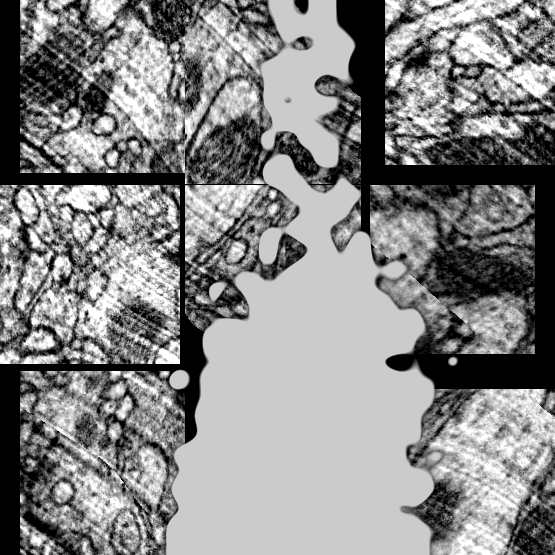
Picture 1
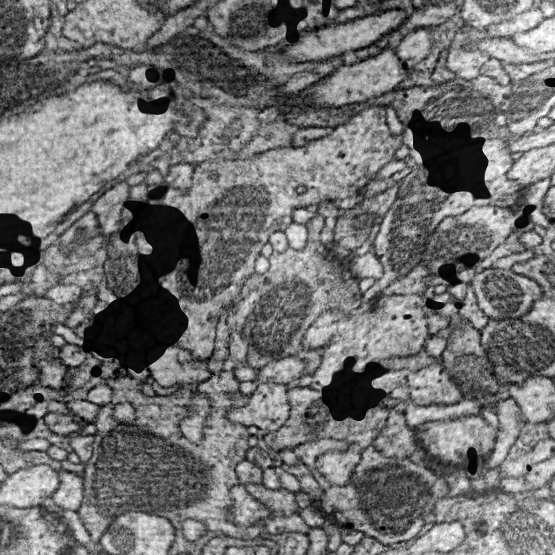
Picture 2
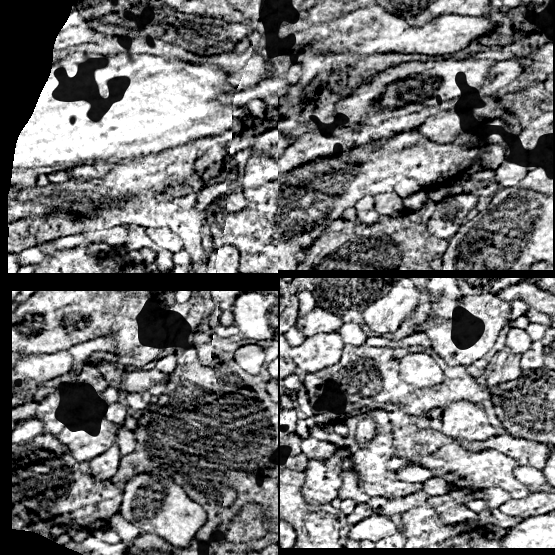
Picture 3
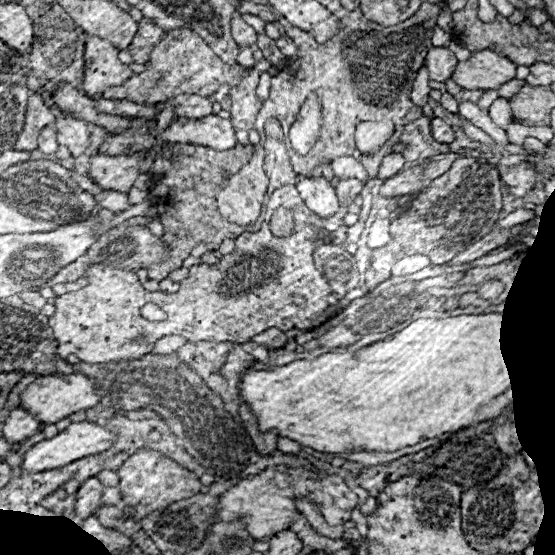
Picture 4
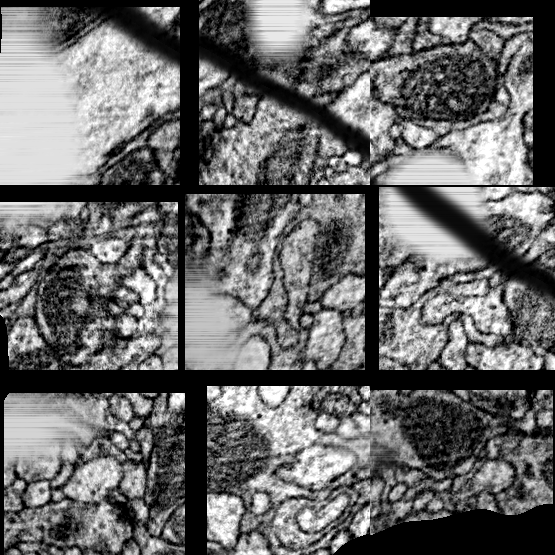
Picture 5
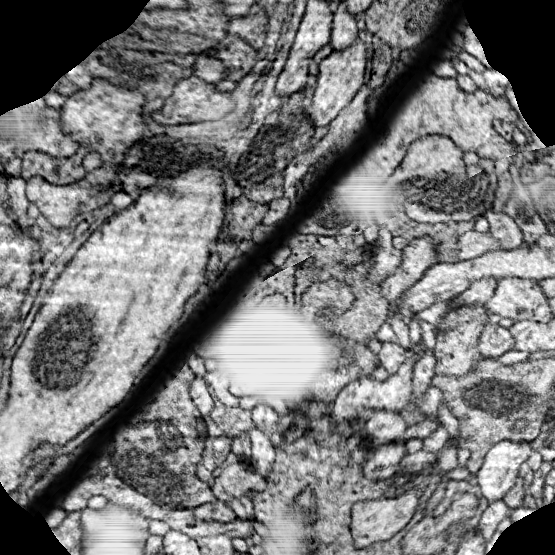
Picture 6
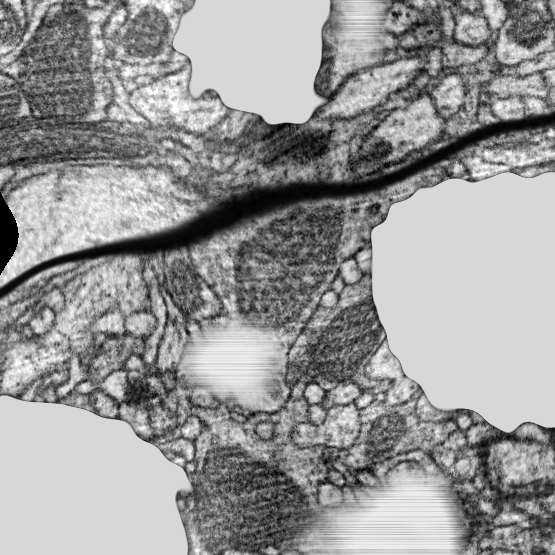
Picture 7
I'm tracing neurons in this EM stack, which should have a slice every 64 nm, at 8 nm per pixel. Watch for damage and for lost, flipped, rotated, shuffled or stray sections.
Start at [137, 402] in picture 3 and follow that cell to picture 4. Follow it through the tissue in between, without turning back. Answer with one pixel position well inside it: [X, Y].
[419, 94]

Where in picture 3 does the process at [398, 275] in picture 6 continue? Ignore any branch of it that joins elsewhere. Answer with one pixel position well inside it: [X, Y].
[536, 299]

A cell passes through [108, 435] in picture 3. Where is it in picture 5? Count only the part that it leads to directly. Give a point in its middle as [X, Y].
[92, 483]

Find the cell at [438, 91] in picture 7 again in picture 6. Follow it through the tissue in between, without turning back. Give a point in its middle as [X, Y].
[344, 31]

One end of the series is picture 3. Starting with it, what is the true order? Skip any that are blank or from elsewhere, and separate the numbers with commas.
3, 7, 2, 5, 4, 1, 6

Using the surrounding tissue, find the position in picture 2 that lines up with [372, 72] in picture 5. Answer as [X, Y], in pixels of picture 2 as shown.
[396, 98]

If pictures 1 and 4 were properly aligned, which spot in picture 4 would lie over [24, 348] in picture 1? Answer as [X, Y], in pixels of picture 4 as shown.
[463, 139]

